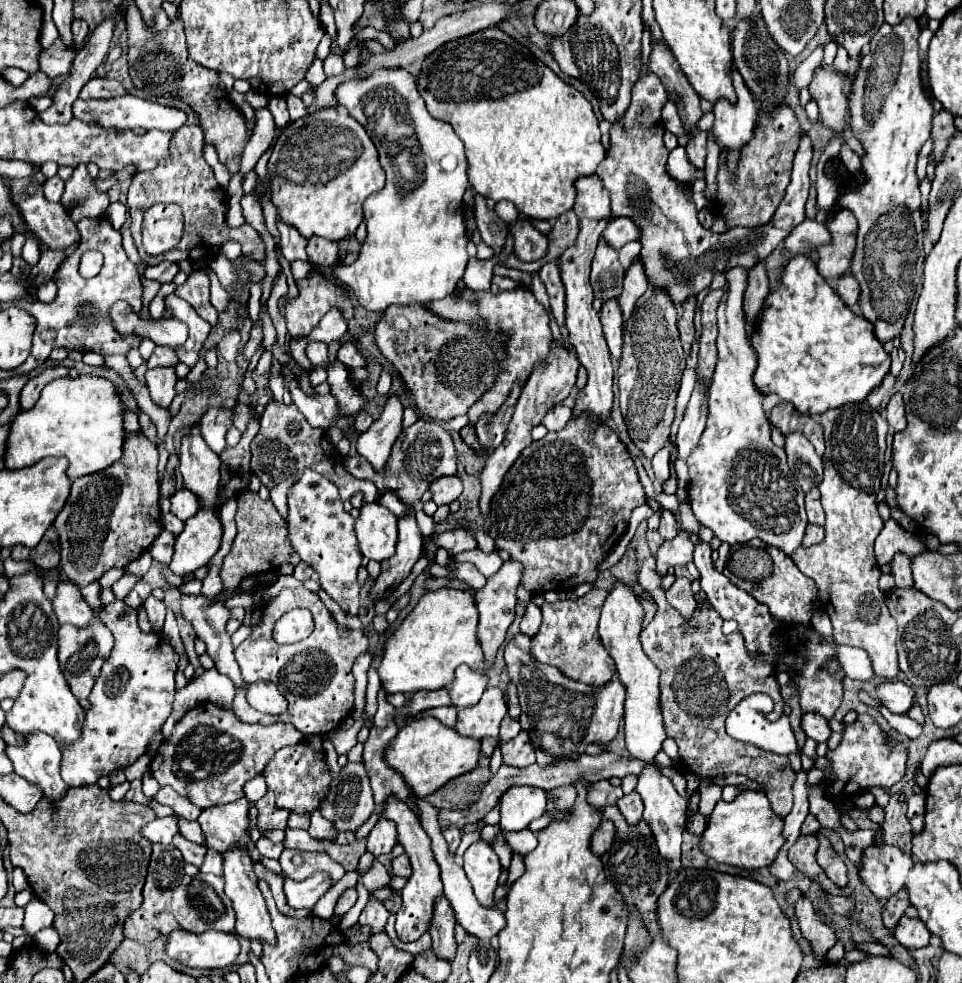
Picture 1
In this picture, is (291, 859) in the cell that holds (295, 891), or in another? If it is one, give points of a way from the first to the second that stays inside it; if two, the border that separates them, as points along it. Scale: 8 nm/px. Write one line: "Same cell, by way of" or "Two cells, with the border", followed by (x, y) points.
Two cells, with the border (285, 877), (302, 881), (316, 872), (324, 871), (327, 872), (327, 875), (331, 875), (331, 879), (335, 883)

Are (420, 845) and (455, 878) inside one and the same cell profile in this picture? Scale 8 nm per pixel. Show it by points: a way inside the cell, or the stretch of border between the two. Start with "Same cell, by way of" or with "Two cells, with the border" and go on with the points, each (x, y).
Two cells, with the border (418, 815), (422, 828), (424, 828), (431, 840), (432, 852), (438, 863), (440, 878), (443, 884), (443, 895)

